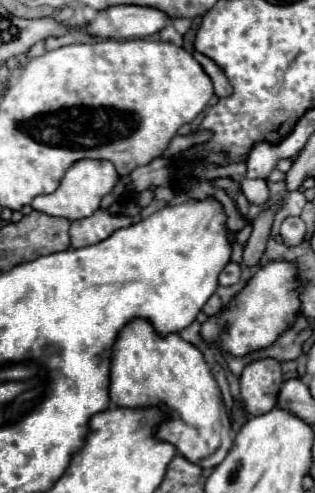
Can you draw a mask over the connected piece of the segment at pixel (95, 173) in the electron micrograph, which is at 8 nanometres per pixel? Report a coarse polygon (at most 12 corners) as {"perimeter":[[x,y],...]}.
{"perimeter":[[81,159],[31,207],[69,221],[93,215],[119,181],[113,163]]}

